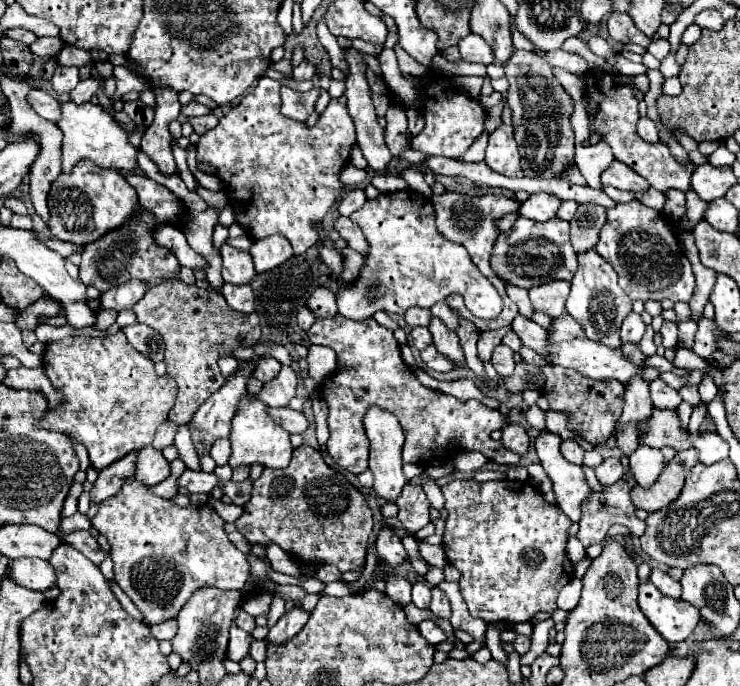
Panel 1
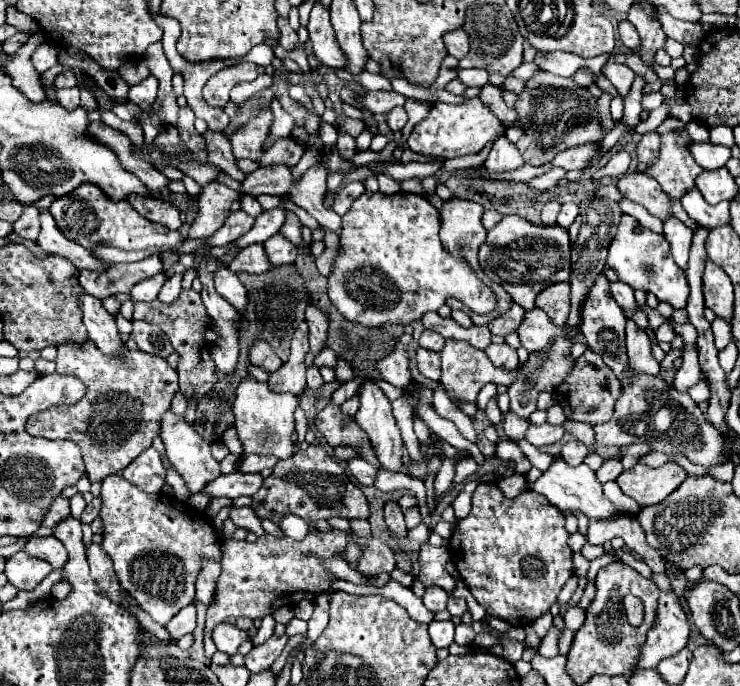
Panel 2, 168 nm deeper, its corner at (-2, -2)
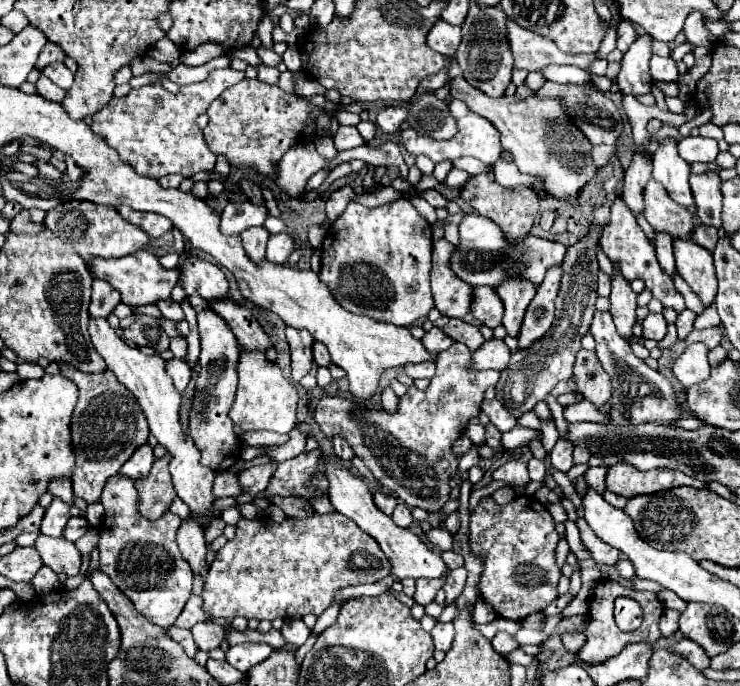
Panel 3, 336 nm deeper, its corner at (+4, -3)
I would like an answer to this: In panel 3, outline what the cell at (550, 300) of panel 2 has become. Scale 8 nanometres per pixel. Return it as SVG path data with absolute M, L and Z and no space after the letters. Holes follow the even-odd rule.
M562 266L550 268L550 272L546 272L546 276L544 276L544 282L538 286L538 292L526 310L522 328L518 332L520 350L524 350L530 344L534 344L536 340L540 340L542 334L548 332L548 328L552 326L554 300L556 300L558 288L560 288L560 278L562 278Z

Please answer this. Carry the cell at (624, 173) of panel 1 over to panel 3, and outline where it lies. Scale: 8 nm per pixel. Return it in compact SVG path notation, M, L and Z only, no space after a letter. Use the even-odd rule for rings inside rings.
M650 180L644 188L644 216L656 232L664 232L674 238L686 238L696 228L696 216L686 212L680 204L674 204L656 180Z

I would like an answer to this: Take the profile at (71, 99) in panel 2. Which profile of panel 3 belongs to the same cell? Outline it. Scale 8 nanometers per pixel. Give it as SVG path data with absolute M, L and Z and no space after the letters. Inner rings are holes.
M40 74L40 78L36 80L36 90L40 96L44 96L46 100L52 100L52 102L60 102L64 98L64 90L58 88L56 84L52 84L50 78L46 78L44 74Z

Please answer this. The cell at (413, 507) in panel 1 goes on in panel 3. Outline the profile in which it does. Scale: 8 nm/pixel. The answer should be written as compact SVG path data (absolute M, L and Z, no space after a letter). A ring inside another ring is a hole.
M398 504L396 506L396 510L394 510L394 514L392 514L392 520L398 524L398 526L402 526L402 528L408 528L410 524L412 524L412 512L410 512L410 508L406 506L406 504Z

